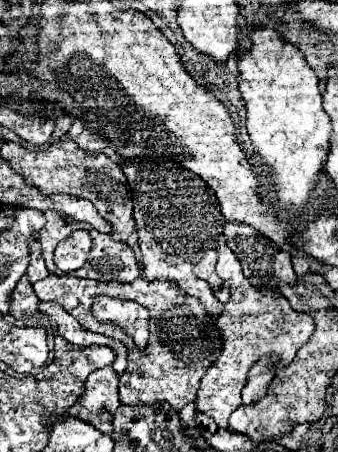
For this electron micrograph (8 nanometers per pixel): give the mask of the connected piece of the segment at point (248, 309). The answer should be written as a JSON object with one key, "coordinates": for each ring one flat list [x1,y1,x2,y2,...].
{"coordinates":[[226,243,218,247,216,273,230,285,230,301,224,305,224,311,218,317,218,329,222,331,222,355,208,369,202,379,202,387,196,399,196,411,212,417,222,429,228,427,228,415,242,405,240,391,246,381,250,367,266,353,280,355,280,365,290,365,296,351,308,341,314,333,314,321,306,313,298,313,290,307,288,299,282,297,282,305,276,305,276,295,272,291,260,291,250,285,244,277,240,261,228,249]]}

